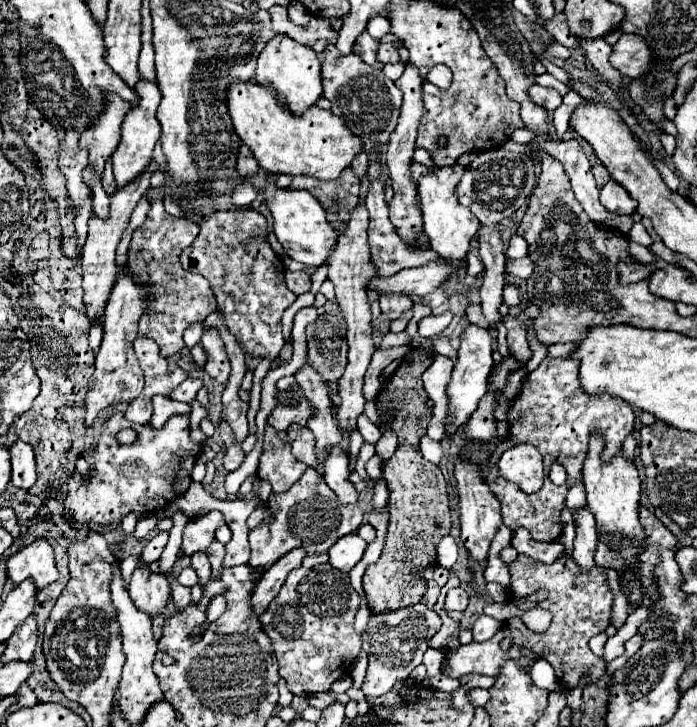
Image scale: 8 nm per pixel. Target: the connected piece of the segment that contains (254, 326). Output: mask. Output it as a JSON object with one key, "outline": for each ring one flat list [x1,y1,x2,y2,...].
{"outline":[[251,206,219,210,205,218,199,228,199,236,179,256,181,266,189,272,205,276,217,302,219,294,225,294,235,302,233,310,223,310,221,314,227,330,239,340,247,354,273,360,285,346,281,334,281,314,295,302,297,296,285,286,285,268,281,262,271,262,281,258,273,252,267,240,269,224,265,216]]}

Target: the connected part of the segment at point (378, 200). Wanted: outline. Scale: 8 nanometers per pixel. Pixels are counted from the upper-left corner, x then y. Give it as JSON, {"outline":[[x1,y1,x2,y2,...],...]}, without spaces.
{"outline":[[375,150,369,154,369,180,371,180,371,188,369,188,369,196,365,198,365,206,369,210,369,246,371,246,371,260,377,264,379,274,377,276,391,276,397,274,403,268,415,268,415,266,425,266,429,262,433,262,440,258,437,252,433,252,431,248,425,252,407,252,405,244,401,242,401,238,397,236,397,228,393,228,393,222,389,220,389,204,383,196,383,182,379,180,381,176,381,166,379,166,379,154,375,154]]}

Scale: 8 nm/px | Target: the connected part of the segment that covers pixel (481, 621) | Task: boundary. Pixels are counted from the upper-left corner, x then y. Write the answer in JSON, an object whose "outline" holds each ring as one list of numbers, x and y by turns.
{"outline":[[481,614,477,618,477,622,473,624,473,638,481,638,481,640,489,640,497,634,497,630,501,628,501,622,487,616,487,614]]}

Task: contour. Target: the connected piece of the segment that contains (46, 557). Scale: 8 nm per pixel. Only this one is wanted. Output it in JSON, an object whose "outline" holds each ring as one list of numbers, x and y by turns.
{"outline":[[37,538,29,546,19,548,19,552,11,554,7,560,7,576,19,584,25,578,33,578,37,588,45,588,53,580,57,580,55,552,47,538]]}

